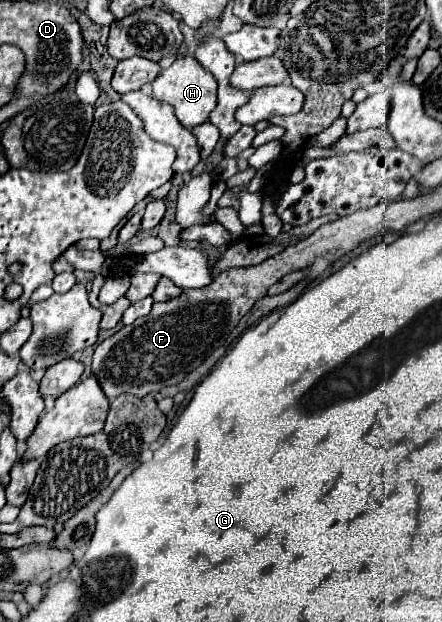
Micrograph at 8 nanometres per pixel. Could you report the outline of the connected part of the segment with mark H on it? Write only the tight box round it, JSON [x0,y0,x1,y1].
[153,55,217,129]

